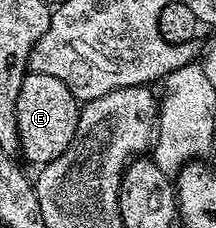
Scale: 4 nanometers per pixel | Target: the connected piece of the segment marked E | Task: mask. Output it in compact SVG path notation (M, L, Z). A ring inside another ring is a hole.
M28 71L21 84L21 94L17 94L17 134L19 135L19 152L29 163L42 166L53 162L73 142L77 134L79 109L81 101L76 98L53 74L41 74Z

